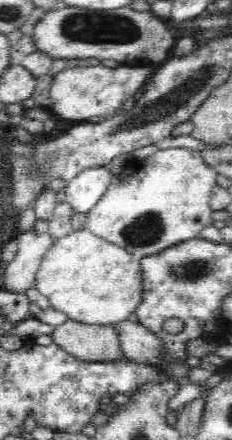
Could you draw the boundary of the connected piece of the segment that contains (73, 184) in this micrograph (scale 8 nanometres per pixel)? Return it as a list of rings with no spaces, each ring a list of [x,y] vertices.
[[[107,166],[85,169],[64,186],[65,201],[73,211],[87,213],[101,199],[111,181],[112,174]]]

